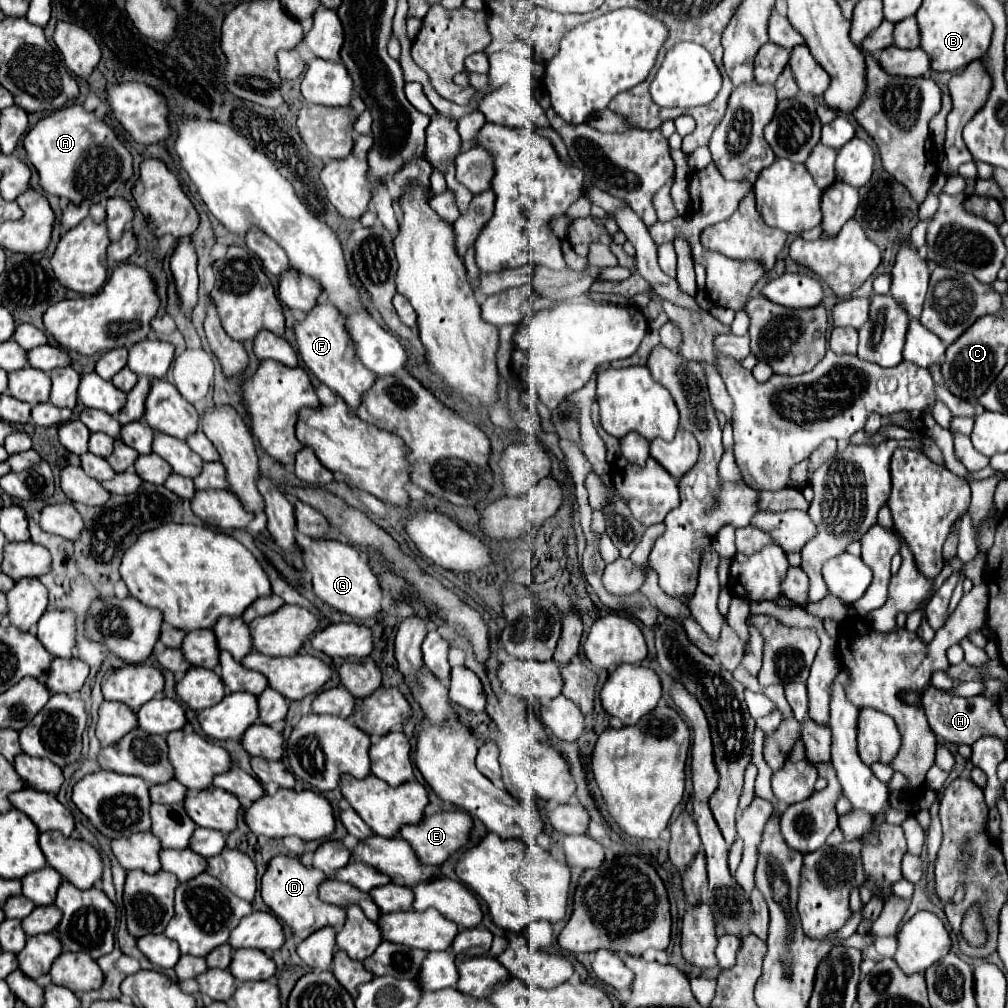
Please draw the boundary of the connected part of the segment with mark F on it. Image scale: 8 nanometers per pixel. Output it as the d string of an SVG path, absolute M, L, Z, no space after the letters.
M329 302L327 306L317 304L311 312L307 312L305 320L295 324L295 338L297 350L307 368L335 394L339 394L347 402L347 406L357 410L357 406L361 404L361 394L373 386L375 374L371 374L371 370L367 370L357 358L353 342L349 342L349 334L345 334L341 312Z

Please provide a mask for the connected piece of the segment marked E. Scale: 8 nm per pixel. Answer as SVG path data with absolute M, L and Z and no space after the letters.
M437 812L419 824L405 824L399 836L413 846L419 862L439 866L449 854L467 844L473 820L465 812Z

